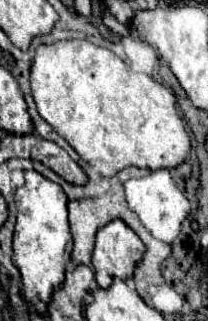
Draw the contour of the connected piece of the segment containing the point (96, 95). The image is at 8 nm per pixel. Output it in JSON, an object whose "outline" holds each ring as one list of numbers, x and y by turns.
{"outline":[[86,39,40,45,30,71,40,117,104,177,126,167,174,169,190,153,190,137,176,111,174,93,146,73,134,73,112,51]]}

